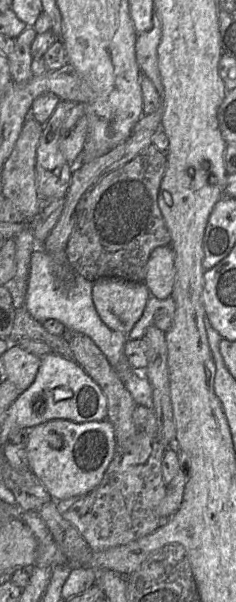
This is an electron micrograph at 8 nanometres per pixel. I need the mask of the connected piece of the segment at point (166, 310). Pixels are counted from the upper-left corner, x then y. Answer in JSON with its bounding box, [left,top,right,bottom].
[127,294,176,339]

